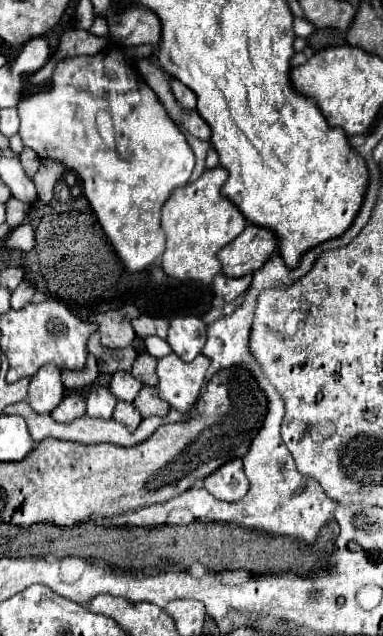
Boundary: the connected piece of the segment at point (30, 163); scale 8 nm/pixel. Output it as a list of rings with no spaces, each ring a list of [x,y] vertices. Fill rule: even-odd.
[[[24,150],[20,154],[20,160],[22,160],[22,166],[26,170],[26,174],[32,178],[36,172],[38,172],[38,166],[40,166],[40,160],[36,158],[36,154],[32,150]]]

